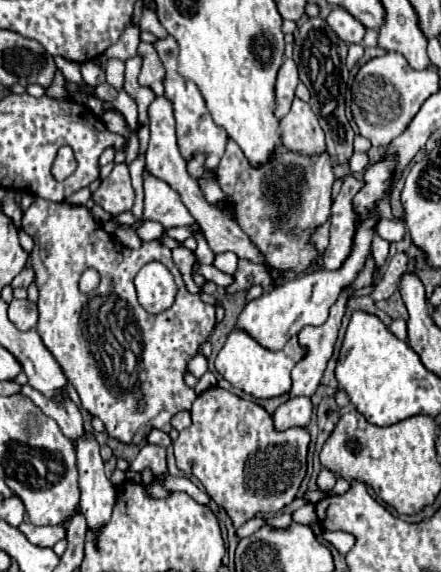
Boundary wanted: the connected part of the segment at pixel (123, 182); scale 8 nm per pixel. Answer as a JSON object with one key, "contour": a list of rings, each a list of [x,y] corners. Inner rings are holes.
{"contour":[[[125,163],[115,165],[109,177],[103,179],[101,185],[91,193],[91,199],[111,215],[129,211],[135,199],[131,177],[129,177],[129,167]]]}

